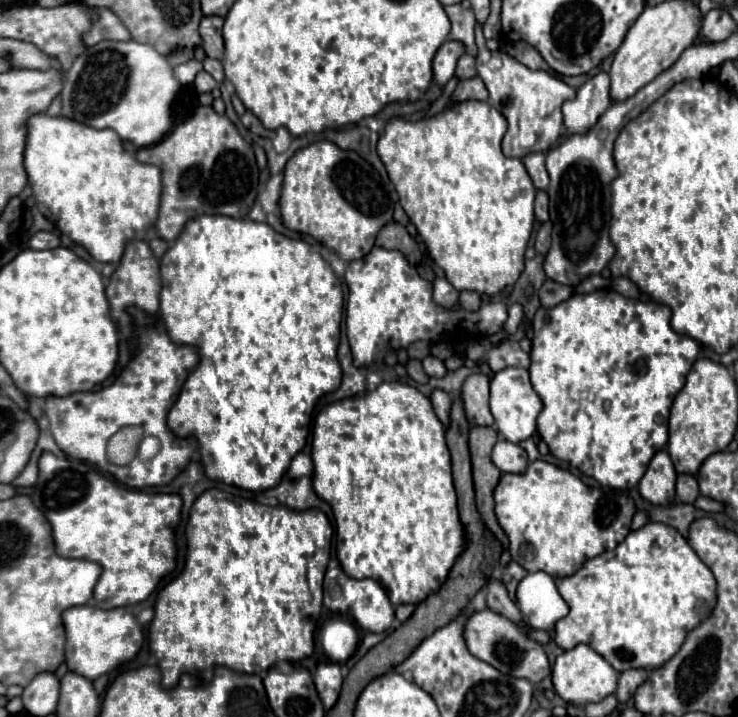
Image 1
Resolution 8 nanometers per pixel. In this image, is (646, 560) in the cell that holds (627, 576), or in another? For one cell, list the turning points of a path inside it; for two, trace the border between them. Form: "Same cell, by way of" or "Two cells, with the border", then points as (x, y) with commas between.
Same cell, by way of (626, 576), (631, 586), (653, 566)

